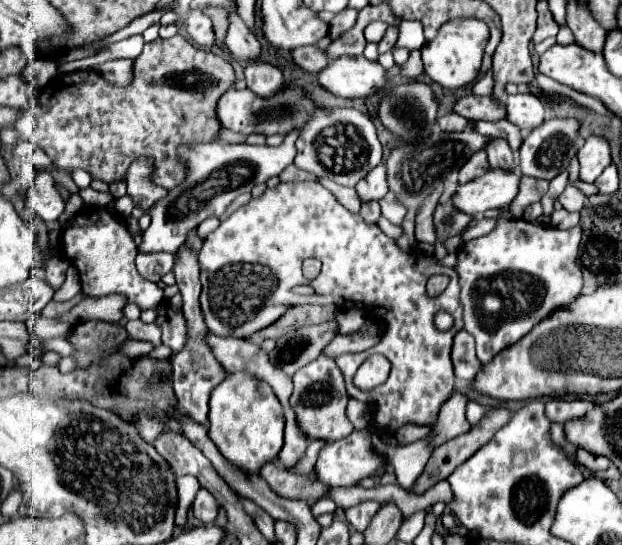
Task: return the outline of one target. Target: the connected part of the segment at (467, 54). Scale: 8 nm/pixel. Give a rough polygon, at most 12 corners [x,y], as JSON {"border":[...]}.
{"border":[[452,19],[422,47],[428,79],[456,89],[476,79],[486,23]]}

